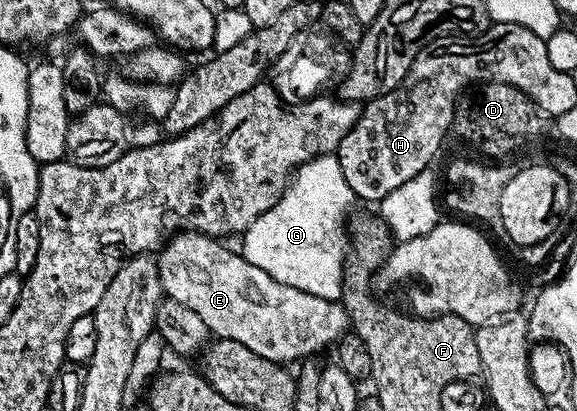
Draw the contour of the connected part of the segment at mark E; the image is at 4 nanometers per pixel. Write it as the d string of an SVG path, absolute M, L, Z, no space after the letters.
M188 230L178 233L178 236L170 235L155 256L162 293L168 299L183 302L183 306L195 310L195 314L199 314L199 318L207 322L214 337L243 342L243 346L247 346L247 350L255 350L259 358L289 366L292 365L292 360L301 362L306 358L313 358L316 352L328 344L329 347L336 345L350 327L344 304L327 298L315 298L315 294L307 294L303 290L295 290L295 286L283 286L283 282L275 282L275 278L271 278L267 270L251 266L251 262L247 262L240 251L232 252L231 249L224 248L220 239Z

